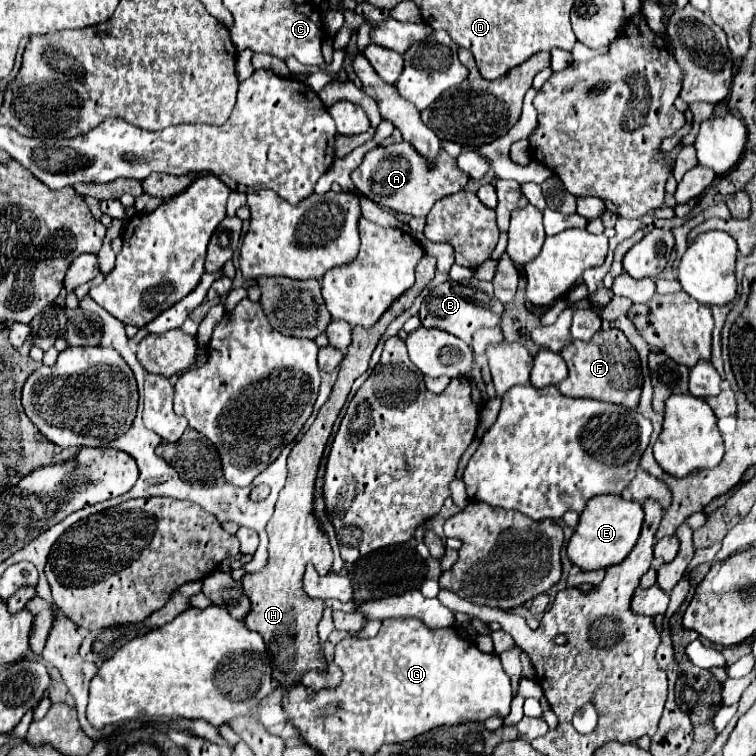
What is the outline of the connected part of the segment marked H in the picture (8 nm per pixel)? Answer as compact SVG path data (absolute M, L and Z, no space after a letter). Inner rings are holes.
M425 255L423 261L419 261L419 265L415 269L415 277L417 277L415 285L407 293L403 293L403 297L399 297L399 301L395 301L395 305L391 305L391 309L387 309L387 313L383 313L383 317L373 327L369 327L369 329L355 327L353 329L353 335L351 335L353 339L351 339L351 345L347 347L347 357L341 363L339 377L335 381L331 397L319 409L317 419L311 425L311 429L301 437L299 443L295 443L295 447L289 453L289 459L287 459L289 477L287 477L285 487L279 493L275 513L267 523L267 535L269 535L267 565L257 573L243 575L243 579L241 579L243 591L247 593L247 597L251 599L251 605L253 605L251 613L247 615L245 625L263 637L267 651L269 651L273 677L281 685L297 683L305 671L311 671L311 669L325 671L327 669L327 663L325 663L321 647L319 647L319 637L317 637L317 623L323 615L323 601L311 599L303 591L303 573L305 573L307 563L313 563L313 567L321 575L329 573L331 565L333 565L333 551L329 545L329 537L323 531L323 527L313 511L315 509L315 479L317 479L317 471L321 465L325 445L327 445L331 429L333 429L333 425L335 425L335 421L345 405L345 399L349 395L353 381L367 371L369 357L371 357L373 349L377 347L381 335L385 333L385 329L389 327L389 323L397 315L401 315L405 309L411 307L415 297L433 279L433 273L435 273L435 257Z

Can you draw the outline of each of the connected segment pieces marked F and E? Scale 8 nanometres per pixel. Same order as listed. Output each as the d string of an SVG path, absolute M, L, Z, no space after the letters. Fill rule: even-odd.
M601 329L591 341L571 341L563 347L561 357L569 367L569 377L559 385L559 391L567 397L585 397L623 407L637 407L643 385L637 351L629 345L625 335L617 329Z
M597 495L587 501L587 507L579 515L579 523L567 545L567 555L583 571L607 569L611 565L617 565L637 543L641 523L643 507L639 503L631 499L627 501L621 495Z

